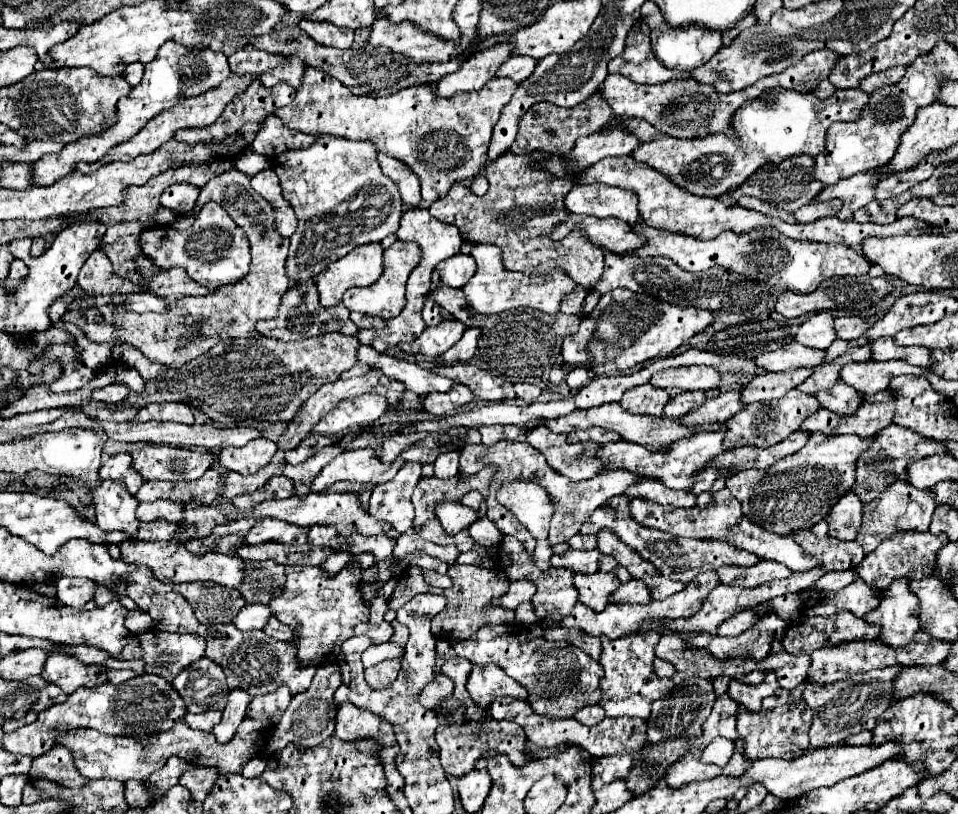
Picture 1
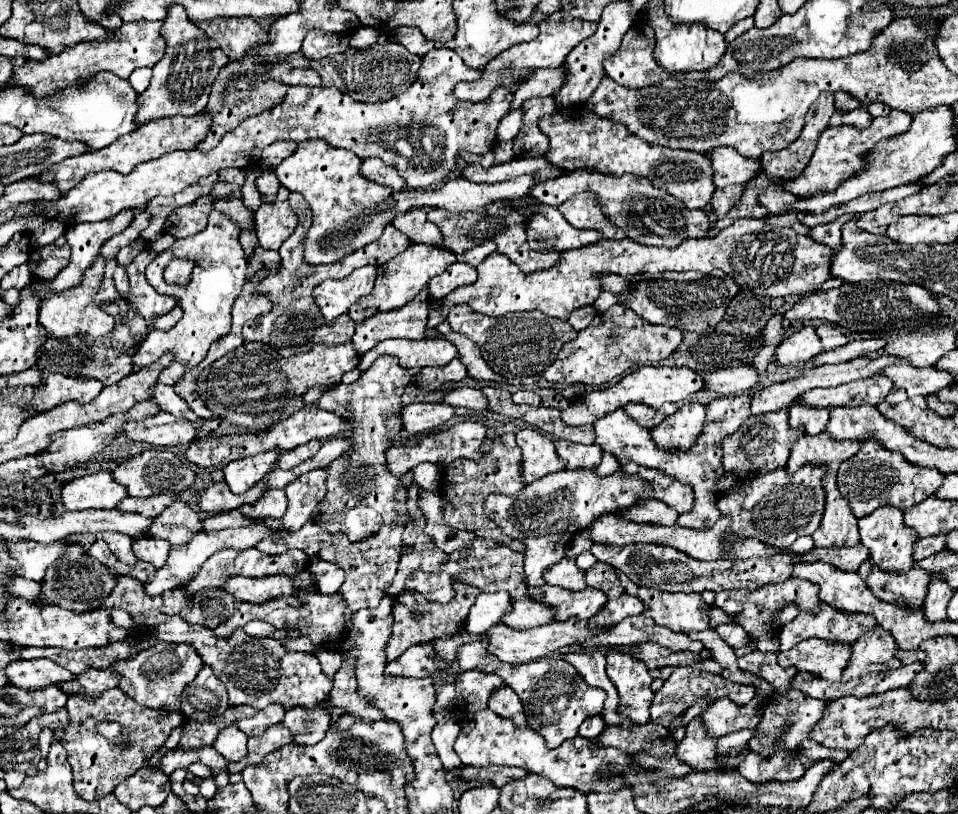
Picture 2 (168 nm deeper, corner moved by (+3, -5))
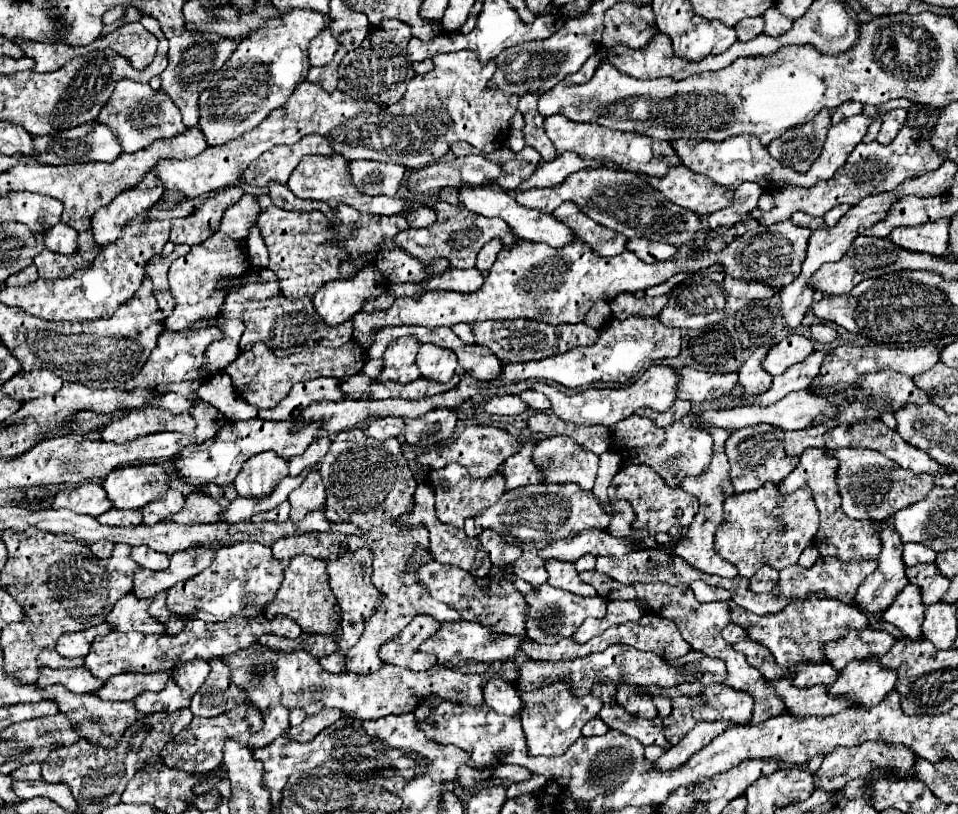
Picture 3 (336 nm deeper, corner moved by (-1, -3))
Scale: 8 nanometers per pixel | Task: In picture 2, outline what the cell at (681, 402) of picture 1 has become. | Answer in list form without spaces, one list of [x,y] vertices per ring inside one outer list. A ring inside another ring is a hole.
[[[685,402],[669,420],[663,420],[657,428],[651,430],[651,438],[659,450],[679,452],[689,450],[697,444],[699,434],[703,432],[705,406],[699,402]]]

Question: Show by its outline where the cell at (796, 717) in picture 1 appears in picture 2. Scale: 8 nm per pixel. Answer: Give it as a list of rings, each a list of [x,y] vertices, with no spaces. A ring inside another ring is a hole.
[[[779,746],[775,748],[771,758],[761,758],[749,752],[737,770],[753,784],[763,784],[771,780],[789,782],[789,780],[799,780],[805,774],[799,752],[781,752]]]

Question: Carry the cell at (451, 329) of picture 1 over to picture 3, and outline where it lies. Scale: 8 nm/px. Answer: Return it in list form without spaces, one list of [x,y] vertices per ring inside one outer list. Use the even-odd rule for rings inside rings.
[[[421,344],[417,352],[417,368],[425,378],[447,382],[457,370],[457,356],[449,348],[437,344]]]

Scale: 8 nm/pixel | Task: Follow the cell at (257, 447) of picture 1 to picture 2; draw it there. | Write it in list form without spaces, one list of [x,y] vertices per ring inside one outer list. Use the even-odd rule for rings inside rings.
[[[261,452],[255,456],[247,456],[241,460],[233,460],[225,466],[225,482],[229,484],[233,494],[243,494],[251,486],[255,486],[267,472],[273,470],[277,462],[277,452]]]

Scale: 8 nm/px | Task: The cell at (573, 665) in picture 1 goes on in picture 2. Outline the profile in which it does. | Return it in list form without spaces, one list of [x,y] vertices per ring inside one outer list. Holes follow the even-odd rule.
[[[477,640],[459,648],[457,664],[461,666],[461,670],[481,670],[487,674],[497,674],[505,686],[513,688],[523,702],[527,724],[545,738],[547,748],[557,748],[565,740],[575,738],[583,720],[601,714],[605,702],[605,692],[601,692],[599,688],[589,688],[575,672],[575,668],[561,658],[533,660],[525,664],[525,670],[515,670],[513,664],[505,664],[497,660],[497,656],[489,656],[489,652],[485,652],[485,640]]]

